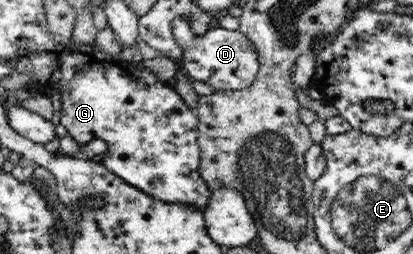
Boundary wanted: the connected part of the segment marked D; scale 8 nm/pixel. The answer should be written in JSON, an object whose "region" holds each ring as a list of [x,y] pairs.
{"region":[[[178,16],[172,20],[172,36],[183,48],[183,70],[186,70],[184,73],[192,81],[206,82],[218,91],[240,90],[254,82],[260,66],[259,56],[257,47],[243,32],[214,25],[202,36],[195,36],[191,31],[188,16]]]}

